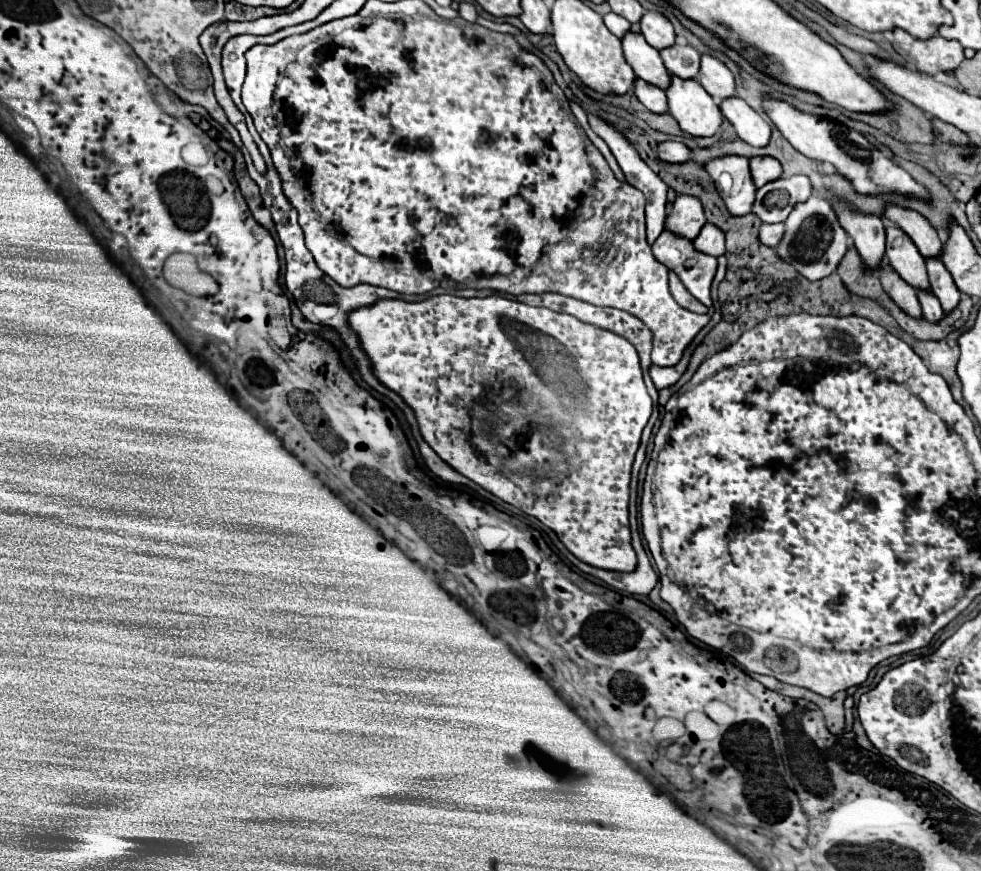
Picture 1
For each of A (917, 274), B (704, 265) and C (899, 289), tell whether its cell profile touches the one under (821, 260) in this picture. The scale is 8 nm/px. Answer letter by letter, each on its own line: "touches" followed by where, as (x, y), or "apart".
A: apart
B: apart
C: apart

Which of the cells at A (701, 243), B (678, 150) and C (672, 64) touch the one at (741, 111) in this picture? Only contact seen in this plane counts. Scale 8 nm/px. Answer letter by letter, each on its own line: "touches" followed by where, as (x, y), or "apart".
A: apart
B: apart
C: apart

